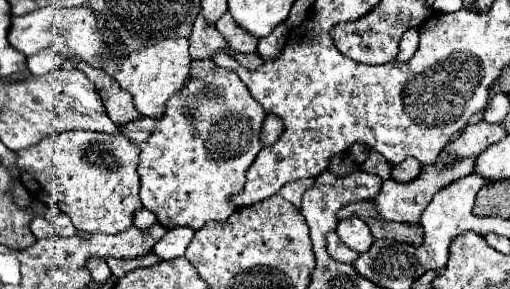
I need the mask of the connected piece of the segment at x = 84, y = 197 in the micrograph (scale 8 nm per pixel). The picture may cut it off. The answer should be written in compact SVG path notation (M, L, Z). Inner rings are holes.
M63 132L57 138L45 138L39 146L17 152L17 166L21 170L21 180L29 194L49 206L59 208L67 214L77 230L83 232L103 232L121 234L131 226L131 214L141 208L139 202L139 174L137 174L137 154L139 148L129 142L127 136L107 136L99 132ZM103 146L103 152L91 158L91 148ZM111 154L115 166L105 166L103 158ZM59 186L59 194L55 194Z

